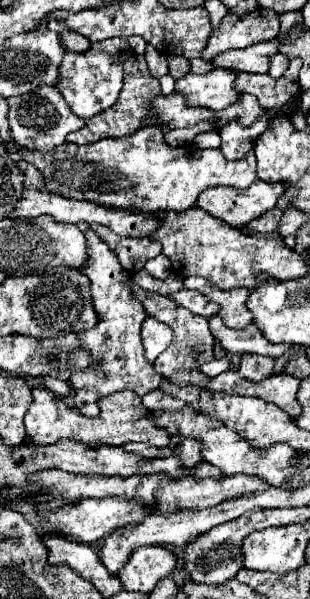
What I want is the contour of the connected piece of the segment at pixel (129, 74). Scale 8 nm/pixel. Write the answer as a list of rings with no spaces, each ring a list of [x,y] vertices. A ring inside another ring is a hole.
[[[132,54],[124,63],[124,75],[123,75],[123,90],[121,90],[121,96],[117,100],[117,104],[93,118],[89,118],[89,124],[77,132],[71,132],[67,136],[67,142],[73,142],[73,144],[93,144],[97,140],[103,140],[103,138],[123,138],[123,136],[129,136],[133,132],[137,132],[143,124],[143,120],[147,118],[149,114],[149,104],[155,96],[161,94],[161,86],[159,86],[159,80],[149,76],[149,70],[147,70],[147,64],[145,64],[145,56]]]

